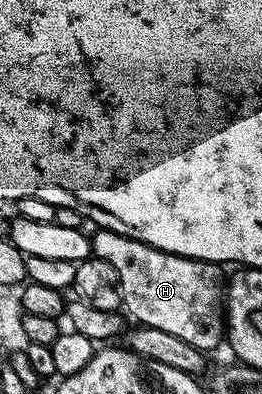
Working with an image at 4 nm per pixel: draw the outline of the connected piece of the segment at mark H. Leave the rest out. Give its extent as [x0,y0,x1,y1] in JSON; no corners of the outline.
[92,232,227,353]

